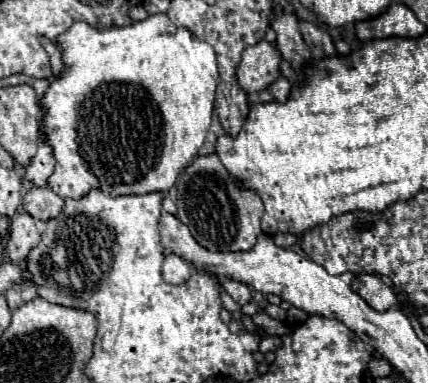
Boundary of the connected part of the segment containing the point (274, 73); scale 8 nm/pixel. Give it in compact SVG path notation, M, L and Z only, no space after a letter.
M261 40L243 52L243 60L237 68L237 78L243 90L249 94L261 92L281 76L281 54L275 44Z

